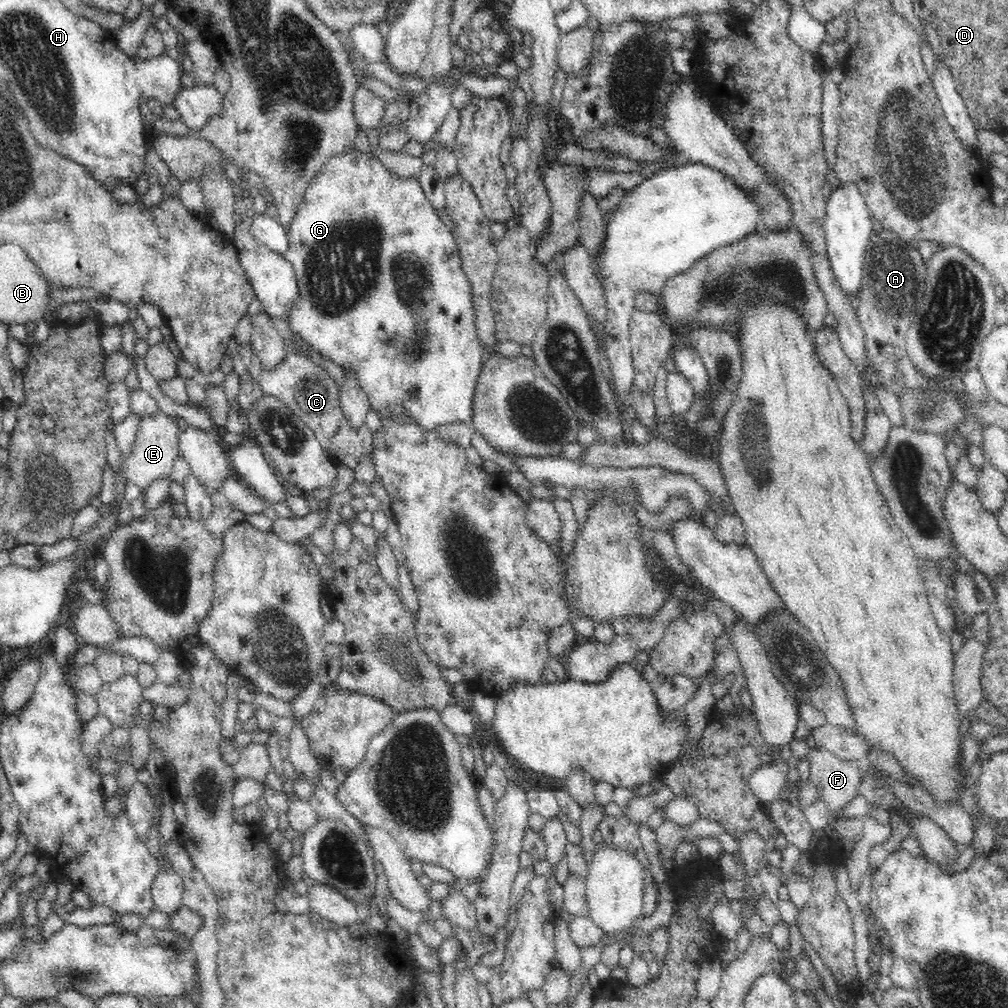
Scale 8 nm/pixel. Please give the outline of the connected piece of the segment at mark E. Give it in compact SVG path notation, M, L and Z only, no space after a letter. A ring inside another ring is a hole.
M160 410L154 415L147 415L141 418L131 454L126 459L126 464L124 464L124 474L127 480L136 484L142 492L154 480L171 476L173 465L180 456L178 439L180 429L177 421L176 418L166 416Z

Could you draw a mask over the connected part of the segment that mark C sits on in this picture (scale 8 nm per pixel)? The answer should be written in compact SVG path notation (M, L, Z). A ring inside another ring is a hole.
M293 350L287 352L274 366L262 367L259 385L264 395L274 396L284 402L313 431L325 454L337 468L348 467L354 471L365 456L371 458L372 432L366 422L360 423L358 427L350 424L342 411L341 395L334 378L322 366L314 363L310 356Z

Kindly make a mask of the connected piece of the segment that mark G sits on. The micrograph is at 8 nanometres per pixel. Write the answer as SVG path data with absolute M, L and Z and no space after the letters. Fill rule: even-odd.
M354 146L347 147L342 154L334 155L326 161L320 174L313 178L313 184L306 189L306 202L303 202L298 209L292 226L287 230L287 235L289 247L283 255L294 267L301 291L300 301L297 302L296 309L293 310L292 317L287 323L291 332L296 333L297 338L300 338L299 341L304 341L308 349L312 349L314 353L319 353L340 367L346 364L353 366L353 369L357 370L357 377L364 393L368 395L371 409L378 413L381 420L384 416L406 412L422 429L426 430L434 430L438 426L448 426L453 423L473 425L473 395L476 392L484 361L477 335L473 282L469 279L468 271L465 270L464 258L461 258L461 251L458 250L453 231L438 218L433 204L424 195L420 179L400 178L392 174L372 153L360 152Z

